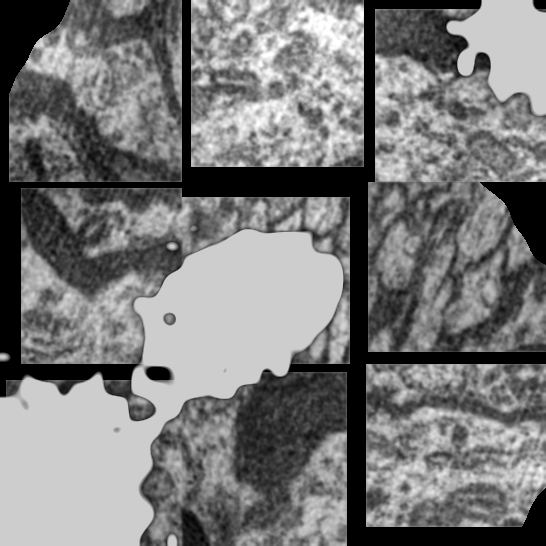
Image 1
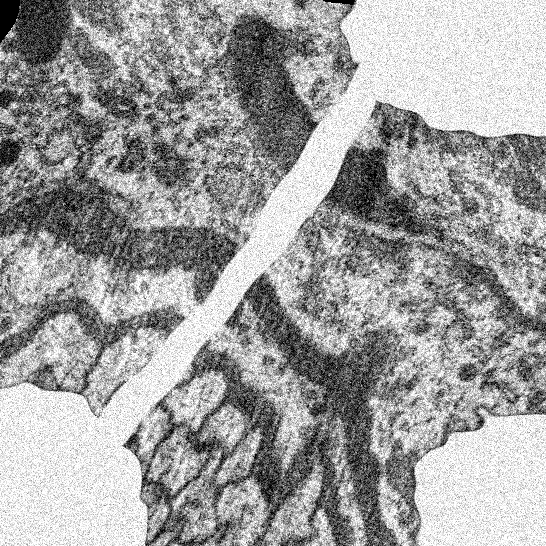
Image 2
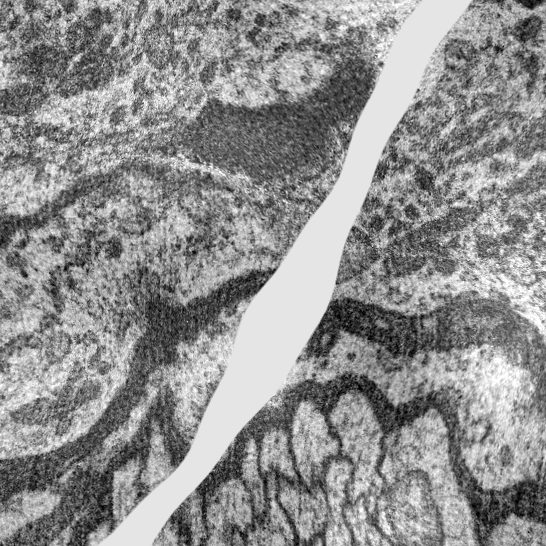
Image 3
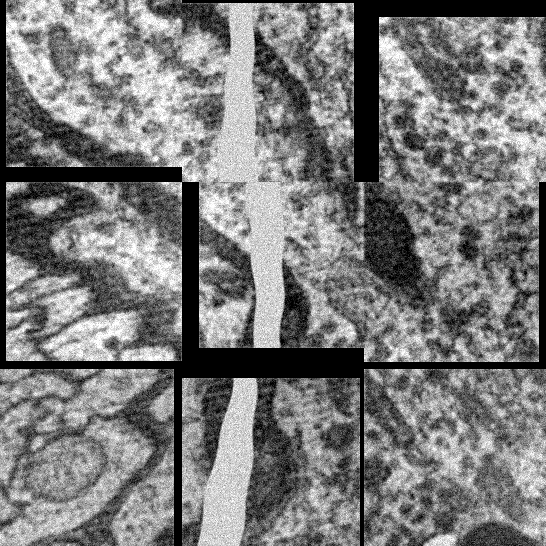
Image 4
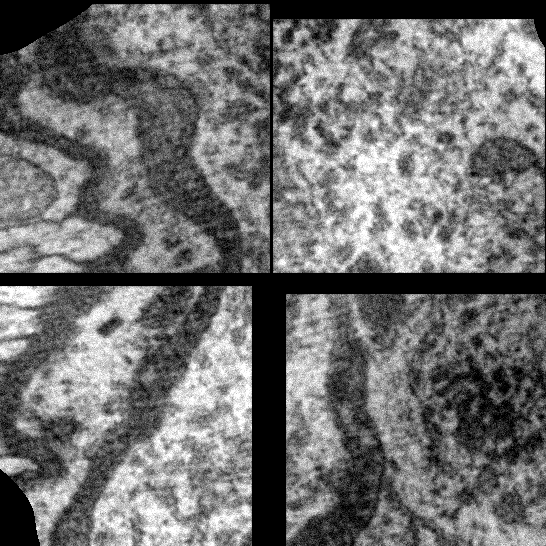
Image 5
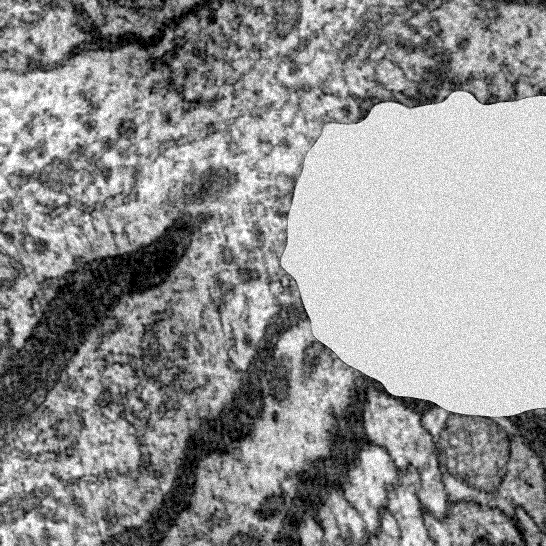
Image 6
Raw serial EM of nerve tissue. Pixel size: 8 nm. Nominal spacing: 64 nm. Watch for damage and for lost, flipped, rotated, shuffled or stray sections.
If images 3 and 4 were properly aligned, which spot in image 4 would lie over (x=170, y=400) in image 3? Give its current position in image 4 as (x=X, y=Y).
(x=106, y=213)

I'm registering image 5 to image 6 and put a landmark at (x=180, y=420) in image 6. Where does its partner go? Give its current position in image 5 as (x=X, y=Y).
(x=160, y=435)

